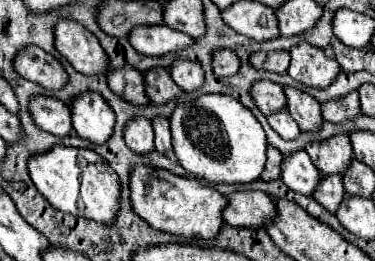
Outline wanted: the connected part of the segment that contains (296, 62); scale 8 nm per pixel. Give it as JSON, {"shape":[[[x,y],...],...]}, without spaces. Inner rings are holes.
{"shape":[[[300,44],[294,46],[290,50],[290,68],[288,74],[302,82],[304,86],[312,86],[312,88],[328,88],[336,76],[340,74],[340,66],[338,62],[326,54],[324,50],[316,48],[316,46],[308,46],[308,44]]]}

